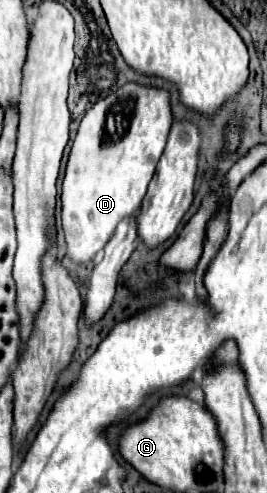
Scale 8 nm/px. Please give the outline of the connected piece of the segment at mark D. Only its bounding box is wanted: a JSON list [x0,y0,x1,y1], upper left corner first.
[61,83,173,263]

